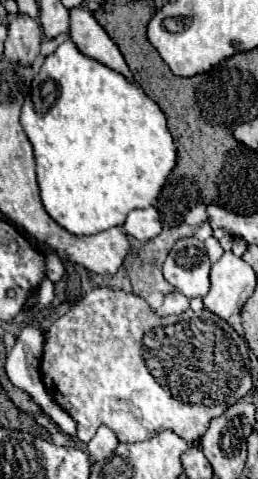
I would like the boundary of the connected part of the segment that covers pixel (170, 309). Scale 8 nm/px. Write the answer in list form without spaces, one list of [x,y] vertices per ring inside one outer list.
[[[172,291],[164,297],[164,303],[162,307],[158,309],[158,315],[166,317],[166,315],[178,315],[182,311],[188,309],[188,299],[180,293],[180,291]]]

